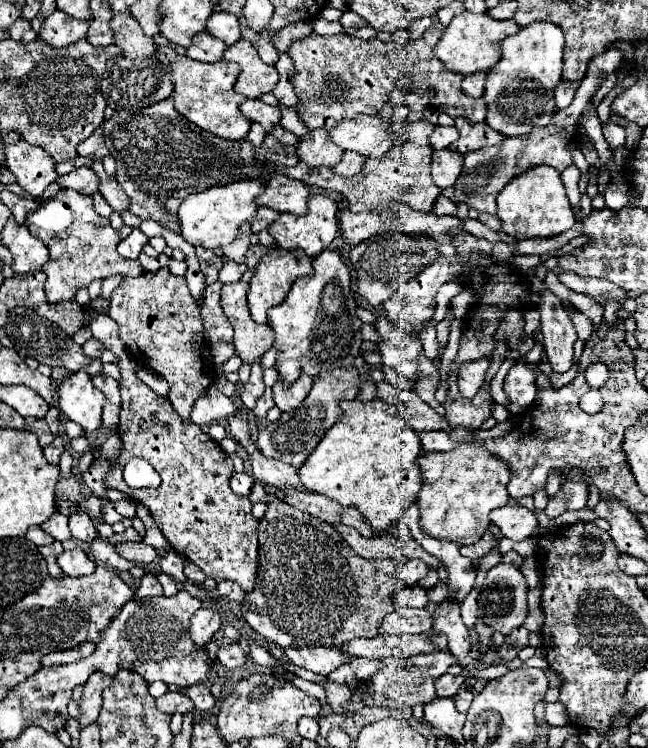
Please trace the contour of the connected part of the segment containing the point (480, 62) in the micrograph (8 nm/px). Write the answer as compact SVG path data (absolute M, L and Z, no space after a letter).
M463 11L457 17L453 17L449 27L445 29L443 37L439 39L439 43L435 47L435 55L445 63L445 67L449 71L455 71L461 75L489 71L501 59L501 53L499 53L501 41L507 35L515 35L515 31L519 31L519 27L517 27L517 23L513 23L513 19L511 21L497 21L489 13L475 15L471 11Z

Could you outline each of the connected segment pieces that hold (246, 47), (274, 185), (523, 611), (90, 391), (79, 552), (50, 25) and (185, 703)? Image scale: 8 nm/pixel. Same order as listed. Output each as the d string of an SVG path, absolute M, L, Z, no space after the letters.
M239 39L235 45L225 49L223 55L227 61L235 61L241 65L239 79L235 83L235 91L245 97L261 97L263 93L271 93L279 81L279 75L273 65L265 65L253 43L247 39Z
M273 175L267 183L267 191L259 197L259 205L275 207L277 211L303 215L307 213L307 201L311 197L311 187L303 181L289 179L285 175Z
M499 563L493 569L489 569L485 577L485 585L477 595L477 605L479 605L479 613L483 613L481 615L483 623L507 637L513 629L521 627L527 617L527 583L523 573L511 567L509 563Z
M77 371L63 379L57 393L59 409L67 419L81 425L87 433L93 433L101 427L103 395L85 371Z
M75 547L71 551L63 551L57 559L59 567L63 569L65 575L69 577L79 577L79 575L91 575L95 571L95 563L85 555L83 549Z
M55 9L43 23L43 29L39 37L47 41L53 47L65 47L69 43L75 43L87 35L89 21L79 21L69 17L67 13Z
M167 692L162 697L156 699L155 704L159 711L170 715L176 713L183 714L195 708L191 699L179 692Z

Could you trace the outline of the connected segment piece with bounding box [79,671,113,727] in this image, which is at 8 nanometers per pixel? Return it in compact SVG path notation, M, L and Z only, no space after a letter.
M95 671L85 687L83 687L83 701L79 703L81 707L81 717L79 717L79 723L81 727L93 723L97 717L99 717L99 711L101 711L101 693L103 689L111 687L113 685L113 677L101 673L101 671Z

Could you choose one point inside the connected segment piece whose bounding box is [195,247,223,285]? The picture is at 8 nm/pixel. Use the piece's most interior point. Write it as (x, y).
(210, 264)

